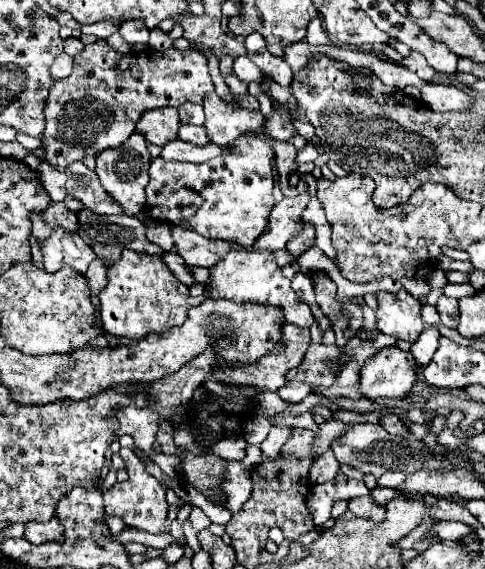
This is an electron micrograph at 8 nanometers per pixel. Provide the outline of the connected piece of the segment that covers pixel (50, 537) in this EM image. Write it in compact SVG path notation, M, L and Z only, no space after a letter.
M53 516L49 522L29 522L25 528L25 538L33 544L65 542L65 526L59 516Z

